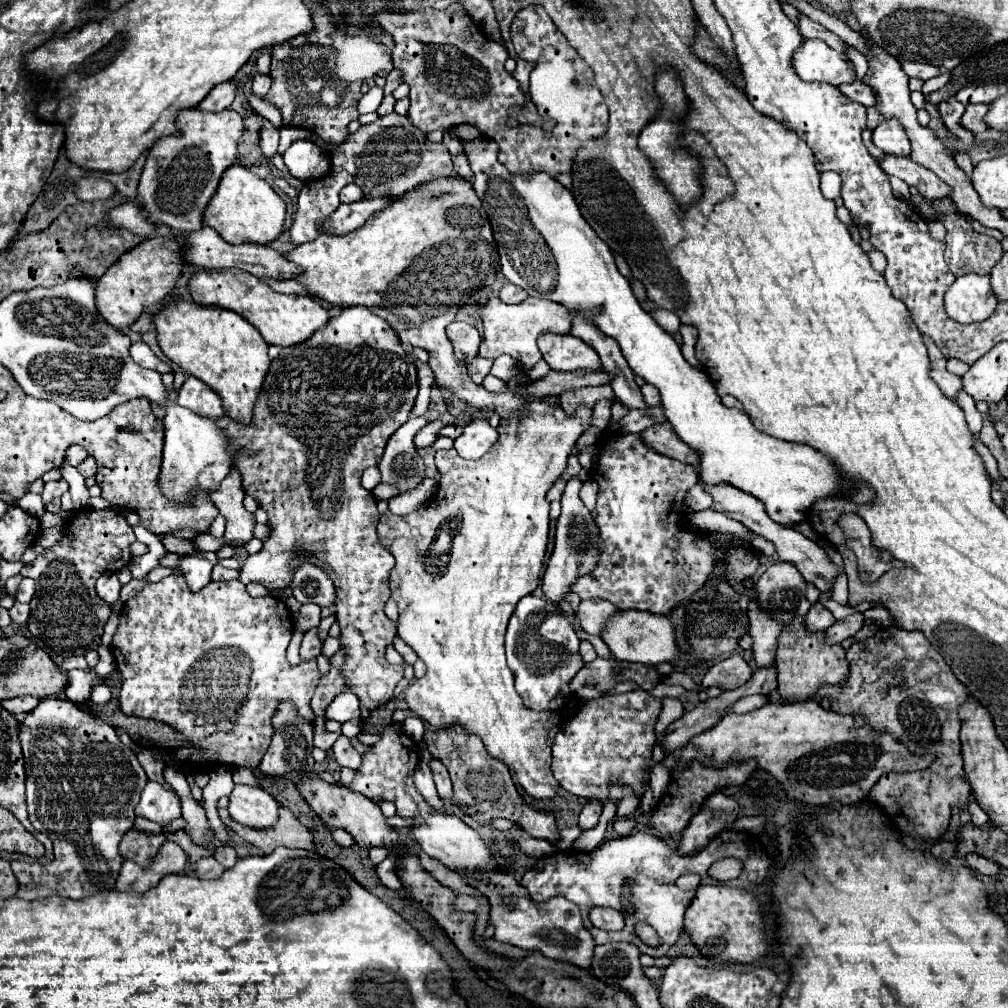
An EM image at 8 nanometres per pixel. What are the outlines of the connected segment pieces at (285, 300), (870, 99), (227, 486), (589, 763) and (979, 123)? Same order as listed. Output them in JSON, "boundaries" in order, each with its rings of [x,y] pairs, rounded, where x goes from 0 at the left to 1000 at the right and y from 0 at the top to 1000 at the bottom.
{"boundaries":[[[[224,267],[194,269],[187,281],[187,291],[198,303],[218,303],[230,307],[232,311],[240,313],[246,320],[250,320],[266,342],[276,342],[276,344],[288,344],[300,340],[313,326],[321,324],[327,316],[327,309],[323,309],[306,295],[276,291],[252,273],[246,273],[244,279],[238,279],[234,277],[232,269]]],[[[849,78],[847,82],[841,82],[841,84],[837,82],[831,88],[833,88],[835,94],[841,94],[845,100],[851,100],[857,106],[867,106],[869,104],[869,96],[865,94],[865,88],[853,78]]],[[[230,463],[230,467],[224,471],[218,485],[208,491],[210,499],[224,515],[224,529],[222,529],[224,535],[234,535],[234,537],[250,535],[250,525],[254,521],[254,515],[250,509],[242,505],[240,501],[242,491],[244,489],[240,485],[240,471],[236,469],[234,463]]],[[[631,684],[619,689],[599,689],[595,693],[581,695],[573,707],[558,717],[548,739],[548,767],[552,775],[567,789],[599,795],[593,820],[577,824],[577,828],[569,834],[569,842],[585,846],[597,836],[601,818],[607,814],[611,805],[611,799],[603,795],[605,771],[613,771],[617,779],[627,781],[633,789],[639,787],[639,777],[635,771],[641,773],[643,767],[639,765],[647,761],[645,751],[649,741],[649,719],[655,705],[655,693],[649,693],[637,684]]],[[[958,104],[958,110],[952,118],[952,124],[960,130],[964,130],[966,134],[968,132],[974,132],[976,128],[980,128],[976,124],[976,112],[980,110],[980,104]]]]}

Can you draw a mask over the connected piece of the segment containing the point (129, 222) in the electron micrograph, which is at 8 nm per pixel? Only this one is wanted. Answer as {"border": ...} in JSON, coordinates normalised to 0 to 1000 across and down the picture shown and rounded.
{"border":[[[125,201],[125,203],[119,203],[119,205],[113,205],[109,211],[107,211],[107,217],[113,225],[123,225],[127,229],[135,229],[135,233],[147,233],[149,235],[161,235],[161,233],[167,233],[167,231],[173,231],[169,225],[165,223],[153,223],[153,221],[147,221],[143,217],[143,213],[139,213],[139,207],[133,203],[133,201]]]}

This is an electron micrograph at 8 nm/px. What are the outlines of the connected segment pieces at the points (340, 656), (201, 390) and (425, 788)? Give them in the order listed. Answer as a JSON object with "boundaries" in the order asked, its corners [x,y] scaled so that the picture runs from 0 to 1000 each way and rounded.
{"boundaries":[[[[337,646],[337,648],[333,648],[331,652],[329,652],[329,666],[323,670],[323,672],[319,672],[317,674],[317,680],[313,682],[313,688],[312,688],[312,691],[310,691],[310,705],[313,707],[313,709],[321,709],[321,703],[327,699],[327,695],[335,689],[335,688],[339,688],[339,686],[345,686],[345,680],[341,678],[341,674],[337,672],[337,662],[339,662],[339,658],[341,658],[341,646]]],[[[190,372],[183,378],[181,386],[177,388],[175,400],[188,406],[194,412],[200,412],[200,414],[216,416],[222,412],[218,392],[214,392],[214,388],[210,388],[202,378],[198,378]]],[[[417,757],[413,767],[411,767],[411,777],[415,781],[415,785],[421,789],[421,793],[429,799],[429,801],[440,801],[435,787],[433,787],[433,779],[429,773],[429,765],[425,763],[423,757]]]]}

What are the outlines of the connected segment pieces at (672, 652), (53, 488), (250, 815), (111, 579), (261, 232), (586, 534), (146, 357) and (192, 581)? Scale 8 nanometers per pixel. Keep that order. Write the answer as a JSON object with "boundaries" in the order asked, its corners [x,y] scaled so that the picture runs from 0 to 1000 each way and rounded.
{"boundaries":[[[[631,604],[611,606],[603,614],[601,624],[597,626],[595,632],[605,642],[605,646],[617,656],[633,656],[639,660],[653,660],[657,656],[667,656],[675,650],[671,636],[669,636],[669,622],[667,622],[665,614],[661,614],[659,610],[639,608],[639,606],[631,606]]],[[[63,475],[60,477],[48,477],[44,481],[44,489],[42,489],[42,495],[44,499],[50,499],[54,493],[62,493],[62,489],[67,487],[67,479]]],[[[232,779],[226,799],[228,811],[240,818],[264,822],[276,813],[276,797],[258,781]]],[[[103,568],[103,572],[99,572],[99,574],[95,576],[95,588],[97,588],[99,594],[105,596],[109,602],[117,598],[117,594],[119,594],[119,592],[117,592],[117,590],[119,590],[119,584],[121,584],[121,580],[119,580],[115,568],[109,568],[109,570]]],[[[232,162],[222,170],[214,191],[210,193],[208,201],[202,207],[200,219],[202,223],[214,227],[216,233],[224,237],[224,241],[238,243],[250,239],[266,243],[280,231],[282,215],[284,215],[284,203],[278,197],[278,193],[246,166]]],[[[567,473],[560,485],[560,491],[556,497],[558,509],[552,517],[552,541],[542,559],[542,568],[538,572],[538,586],[552,600],[556,600],[556,596],[560,596],[560,590],[565,588],[565,582],[573,572],[583,570],[593,561],[593,553],[595,553],[595,545],[597,545],[597,535],[593,529],[593,523],[591,523],[585,507],[577,499],[577,495],[573,493],[575,483],[577,483],[577,477],[573,477],[573,473]]],[[[141,338],[131,342],[129,352],[131,352],[131,356],[133,356],[137,362],[141,362],[141,364],[145,364],[145,366],[153,366],[153,368],[157,368],[157,370],[171,370],[169,362],[163,360],[163,358],[159,358],[159,356],[151,350],[151,346],[149,346],[145,340],[141,340]]],[[[183,551],[175,563],[185,574],[190,586],[198,586],[202,580],[208,578],[210,559],[198,551]]]]}

